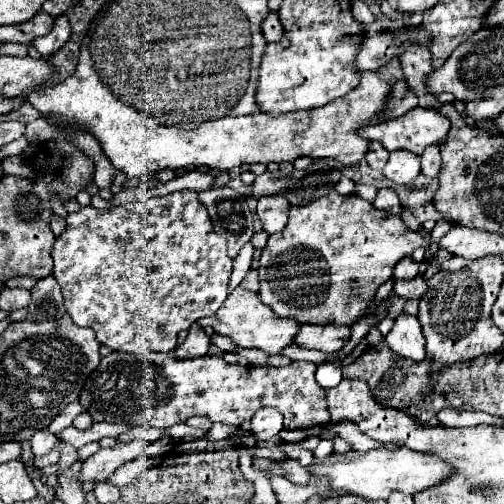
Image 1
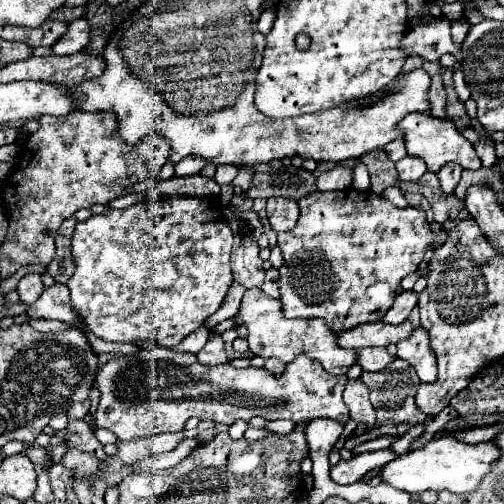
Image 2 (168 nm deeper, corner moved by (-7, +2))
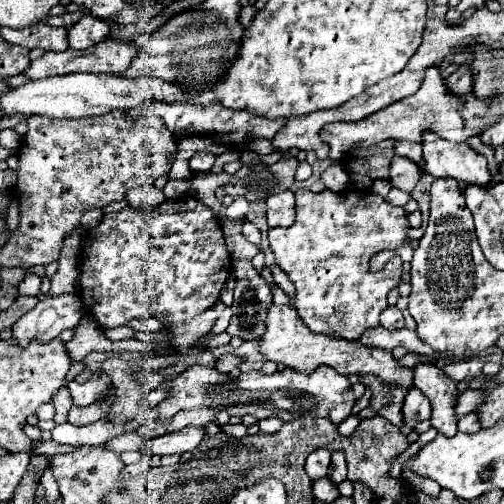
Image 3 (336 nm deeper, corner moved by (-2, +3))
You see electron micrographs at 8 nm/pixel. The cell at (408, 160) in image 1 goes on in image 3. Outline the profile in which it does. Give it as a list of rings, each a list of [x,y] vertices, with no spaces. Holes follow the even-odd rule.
[[[395,156],[391,160],[391,186],[403,190],[403,192],[411,192],[417,184],[421,176],[421,168],[413,162],[413,160],[407,160],[407,158],[401,158],[401,156]]]

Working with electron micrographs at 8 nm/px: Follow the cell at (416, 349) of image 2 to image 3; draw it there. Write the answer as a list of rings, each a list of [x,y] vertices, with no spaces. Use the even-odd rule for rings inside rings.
[[[417,356],[421,362],[413,366],[413,386],[419,388],[433,406],[431,426],[437,428],[445,436],[455,436],[457,420],[455,420],[455,382],[445,376],[445,372],[435,366],[429,356]]]

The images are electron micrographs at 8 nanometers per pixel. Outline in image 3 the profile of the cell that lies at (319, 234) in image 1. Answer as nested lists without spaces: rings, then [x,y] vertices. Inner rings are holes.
[[[303,188],[303,190],[297,190],[295,192],[295,198],[297,198],[297,216],[295,216],[295,222],[289,226],[289,228],[277,228],[277,230],[269,230],[269,244],[271,244],[271,250],[275,254],[275,262],[281,266],[281,270],[289,276],[289,280],[293,282],[295,286],[295,296],[293,296],[293,306],[299,314],[299,318],[303,320],[303,324],[315,332],[315,334],[327,334],[327,336],[335,336],[335,338],[343,338],[343,340],[357,340],[367,328],[375,328],[379,326],[379,314],[383,312],[383,308],[387,308],[387,294],[391,288],[397,288],[397,284],[401,282],[401,274],[403,274],[403,260],[399,254],[395,254],[381,272],[369,272],[369,258],[381,250],[399,250],[401,246],[407,244],[407,234],[411,230],[409,226],[409,220],[407,220],[407,212],[405,208],[395,208],[391,206],[385,198],[373,194],[371,190],[357,190],[357,188],[347,188],[343,192],[331,192],[331,190],[323,190],[319,194]]]

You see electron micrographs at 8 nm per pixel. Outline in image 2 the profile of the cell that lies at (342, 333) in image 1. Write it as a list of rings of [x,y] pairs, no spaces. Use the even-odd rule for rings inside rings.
[[[409,320],[400,325],[386,325],[382,321],[372,325],[358,325],[356,329],[338,333],[338,345],[346,349],[362,349],[362,347],[388,347],[390,343],[398,343],[400,339],[410,337],[412,323]]]

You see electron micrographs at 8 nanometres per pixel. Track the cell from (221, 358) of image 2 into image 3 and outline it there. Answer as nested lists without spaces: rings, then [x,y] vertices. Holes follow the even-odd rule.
[[[223,354],[223,356],[219,356],[217,360],[215,360],[215,368],[219,370],[219,372],[223,372],[223,374],[229,374],[235,366],[239,366],[239,358],[235,356],[235,354]]]

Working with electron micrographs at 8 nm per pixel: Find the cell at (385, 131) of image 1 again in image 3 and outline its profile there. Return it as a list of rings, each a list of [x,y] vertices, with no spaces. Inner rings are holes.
[[[425,130],[421,136],[423,166],[433,178],[451,176],[467,184],[489,184],[491,176],[487,170],[485,156],[471,150],[467,144],[455,144],[439,138],[435,132]]]

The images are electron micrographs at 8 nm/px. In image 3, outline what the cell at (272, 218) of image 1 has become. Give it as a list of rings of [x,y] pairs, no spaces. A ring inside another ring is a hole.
[[[291,190],[279,192],[279,194],[271,194],[267,198],[267,224],[269,228],[275,226],[291,226],[295,220],[295,196]]]

